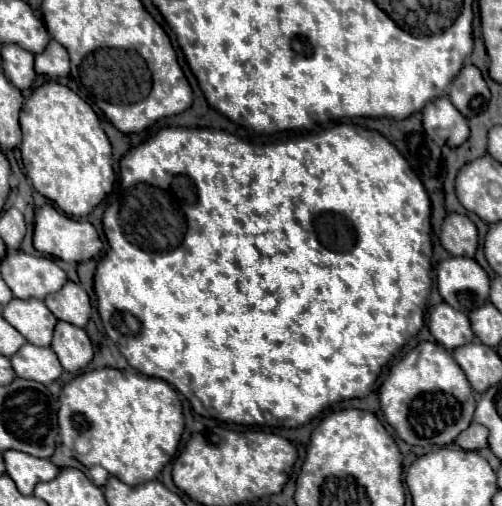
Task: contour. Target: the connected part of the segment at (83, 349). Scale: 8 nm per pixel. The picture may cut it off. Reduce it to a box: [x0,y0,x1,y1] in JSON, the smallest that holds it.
[51,322,93,372]

